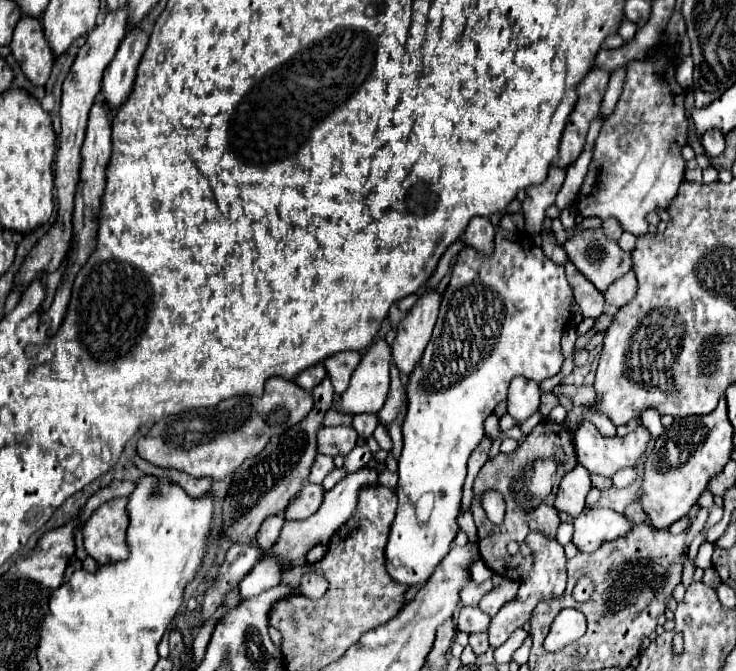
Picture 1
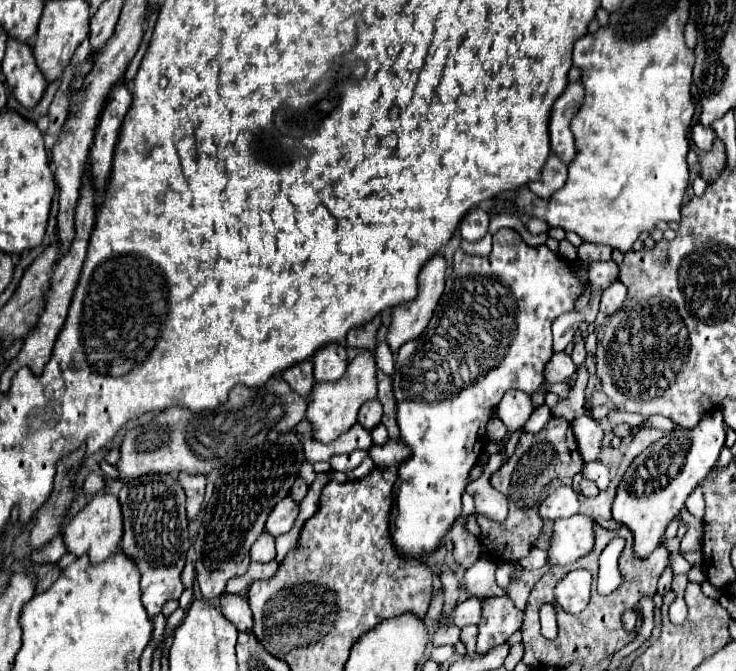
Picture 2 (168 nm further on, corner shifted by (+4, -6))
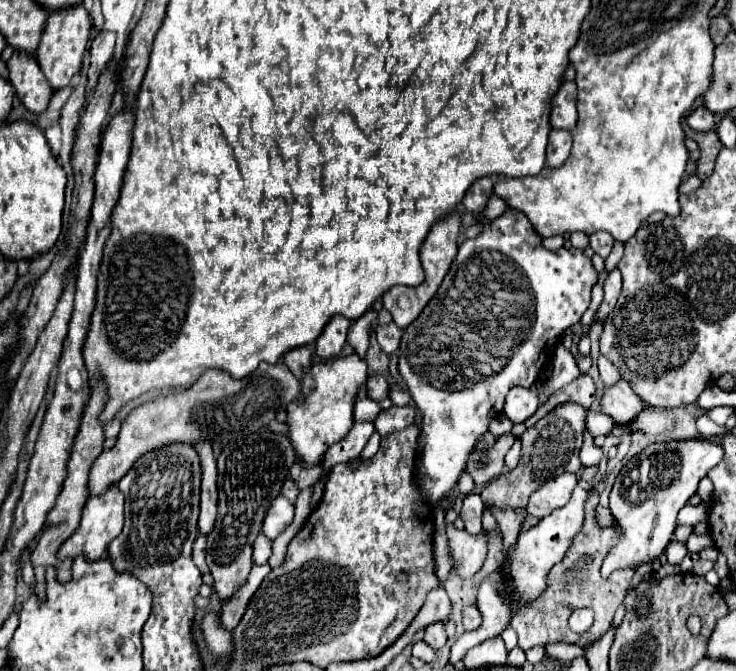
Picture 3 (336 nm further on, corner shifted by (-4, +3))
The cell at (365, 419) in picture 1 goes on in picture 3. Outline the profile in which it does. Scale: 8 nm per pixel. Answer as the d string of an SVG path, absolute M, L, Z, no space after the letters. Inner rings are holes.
M371 374L367 378L367 396L375 402L381 402L389 396L389 384L381 374Z

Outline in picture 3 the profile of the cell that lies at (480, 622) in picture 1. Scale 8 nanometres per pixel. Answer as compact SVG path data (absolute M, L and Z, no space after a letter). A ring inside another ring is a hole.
M435 622L435 624L427 626L427 628L425 628L423 642L427 642L427 644L429 644L431 648L435 648L435 650L441 650L441 648L447 644L447 636L445 636L443 624L441 624L441 622Z

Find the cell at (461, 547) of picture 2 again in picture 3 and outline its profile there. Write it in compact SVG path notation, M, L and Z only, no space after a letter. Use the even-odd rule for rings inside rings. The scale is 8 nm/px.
M469 494L463 500L463 508L461 508L459 518L465 522L465 530L471 530L471 534L477 534L481 530L483 510L485 510L485 506L483 506L479 494Z

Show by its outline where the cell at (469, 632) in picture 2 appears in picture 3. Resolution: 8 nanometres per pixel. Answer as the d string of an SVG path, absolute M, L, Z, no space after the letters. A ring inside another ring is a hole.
M475 604L465 606L463 608L463 626L465 626L465 630L475 630L479 624L481 624L481 614L479 614L477 606Z

